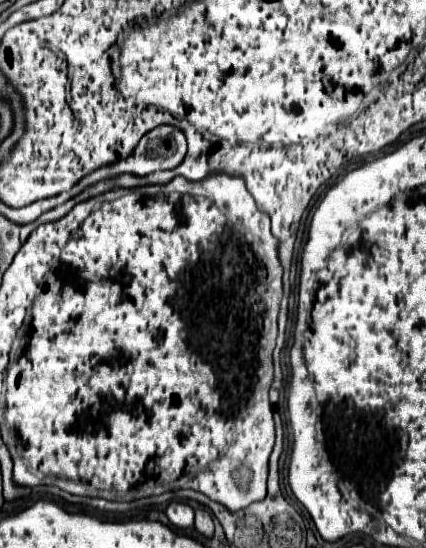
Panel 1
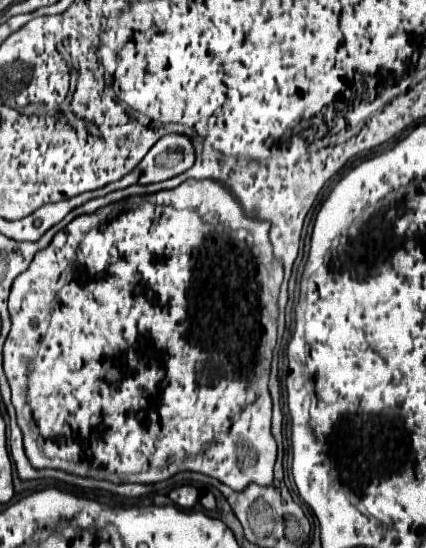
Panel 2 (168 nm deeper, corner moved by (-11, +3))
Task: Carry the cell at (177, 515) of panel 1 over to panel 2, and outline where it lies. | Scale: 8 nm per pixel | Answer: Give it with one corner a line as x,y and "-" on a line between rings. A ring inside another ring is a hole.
181,486
177,490
173,490
169,494
169,498
173,500
173,504
177,504
179,508
193,508
199,502
199,492
195,486

